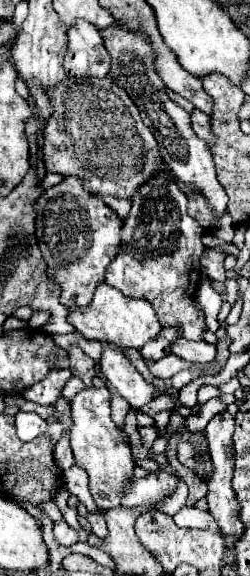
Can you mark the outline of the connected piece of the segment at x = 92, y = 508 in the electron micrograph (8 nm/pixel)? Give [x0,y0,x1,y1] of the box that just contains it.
[63,464,99,513]

